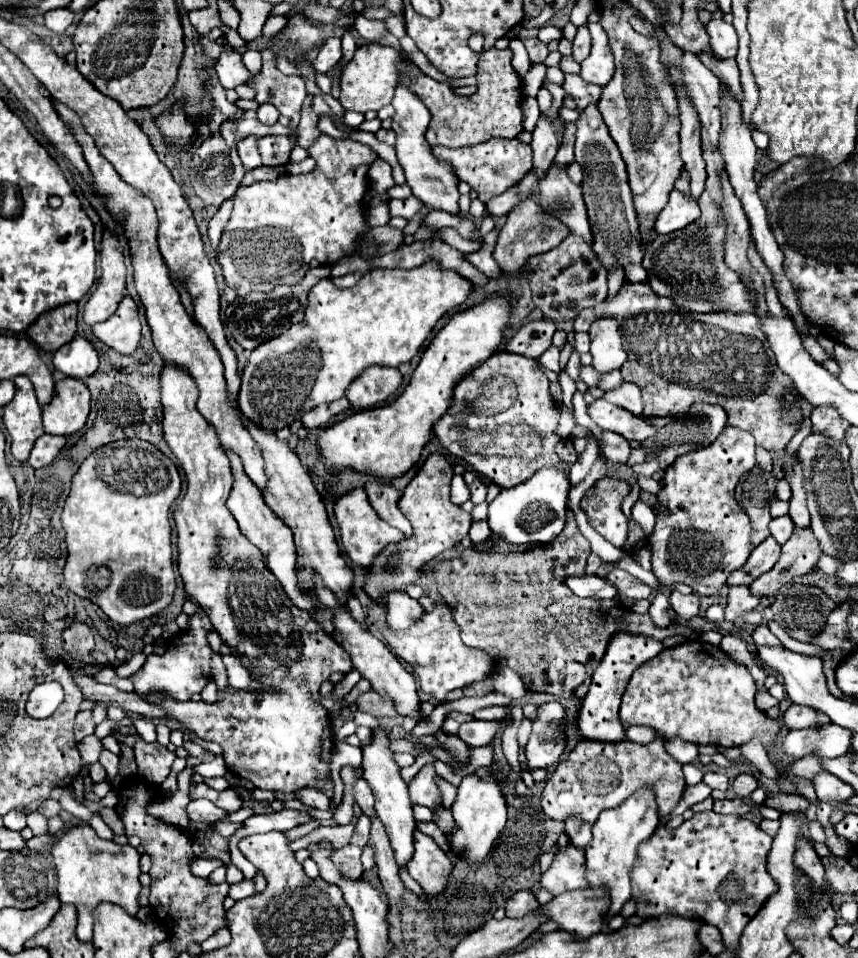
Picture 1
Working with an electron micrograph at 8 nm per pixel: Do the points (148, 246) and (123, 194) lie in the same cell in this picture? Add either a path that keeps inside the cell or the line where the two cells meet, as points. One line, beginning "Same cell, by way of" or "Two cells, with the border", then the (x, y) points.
Same cell, by way of (142, 220)

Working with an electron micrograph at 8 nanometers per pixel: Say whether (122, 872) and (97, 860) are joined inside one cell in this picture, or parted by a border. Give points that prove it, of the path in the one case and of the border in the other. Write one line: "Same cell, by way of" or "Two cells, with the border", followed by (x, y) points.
Same cell, by way of (112, 865)

